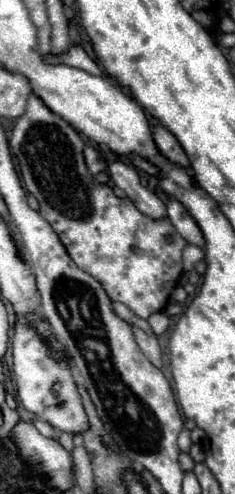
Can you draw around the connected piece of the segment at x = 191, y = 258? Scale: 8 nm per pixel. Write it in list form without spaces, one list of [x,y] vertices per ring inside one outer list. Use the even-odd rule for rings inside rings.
[[[187,245],[183,251],[183,262],[186,271],[194,269],[195,264],[198,261],[203,260],[204,252],[201,248],[194,245]]]

